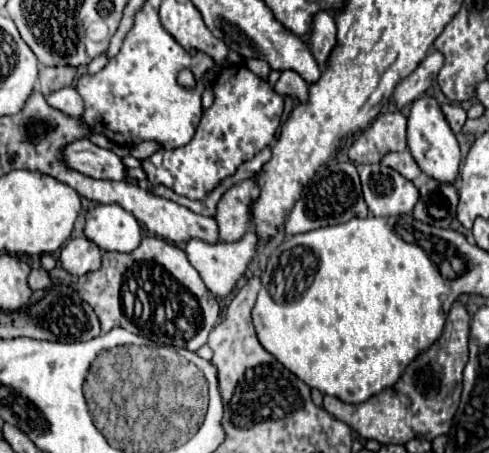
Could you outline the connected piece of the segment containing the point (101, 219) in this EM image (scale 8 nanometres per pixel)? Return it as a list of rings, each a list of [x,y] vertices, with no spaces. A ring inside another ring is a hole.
[[[116,203],[96,205],[84,213],[84,235],[102,251],[132,253],[142,239],[136,217]]]

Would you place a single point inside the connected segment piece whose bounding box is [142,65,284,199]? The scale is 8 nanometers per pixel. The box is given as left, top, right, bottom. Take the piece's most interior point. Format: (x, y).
(243, 119)

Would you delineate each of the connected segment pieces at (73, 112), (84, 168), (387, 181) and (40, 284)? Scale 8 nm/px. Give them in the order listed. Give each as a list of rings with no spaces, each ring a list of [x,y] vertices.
[[[66,87],[64,91],[56,91],[46,99],[54,109],[62,111],[68,117],[74,117],[78,121],[82,121],[82,113],[84,113],[84,103],[78,95],[78,91],[74,87]]]
[[[76,139],[62,149],[62,159],[68,169],[92,179],[122,181],[126,177],[122,159],[108,149],[96,147],[90,139]]]
[[[362,165],[362,193],[368,209],[378,217],[412,213],[418,203],[418,189],[412,181],[386,165]]]
[[[32,269],[28,275],[28,285],[32,291],[48,289],[50,287],[50,275],[44,269]]]

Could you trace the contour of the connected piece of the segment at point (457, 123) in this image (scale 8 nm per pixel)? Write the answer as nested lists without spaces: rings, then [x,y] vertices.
[[[444,103],[444,105],[440,105],[440,109],[442,109],[450,129],[454,133],[460,133],[460,129],[462,129],[462,125],[466,121],[466,111],[460,105],[454,105],[454,103]]]

